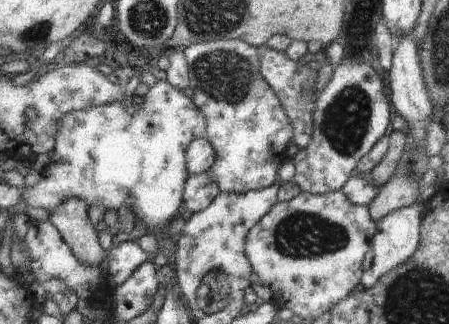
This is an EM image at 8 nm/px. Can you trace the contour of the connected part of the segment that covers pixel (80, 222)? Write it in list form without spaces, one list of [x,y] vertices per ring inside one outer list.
[[[72,198],[50,212],[49,222],[54,224],[80,263],[102,267],[106,251],[100,246],[97,231],[88,218],[88,209],[85,201]]]

